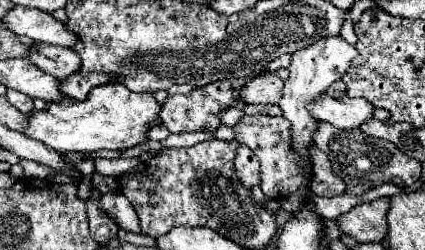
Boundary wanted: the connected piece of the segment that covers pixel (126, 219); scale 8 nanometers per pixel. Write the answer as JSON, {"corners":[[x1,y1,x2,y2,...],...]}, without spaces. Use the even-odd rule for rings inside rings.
{"corners":[[115,191,105,193,105,197,101,199,101,205,107,209,109,215,117,217,121,227,125,227,131,233,141,233,139,217,137,217,133,205,129,203,129,199,123,193,115,193]]}

